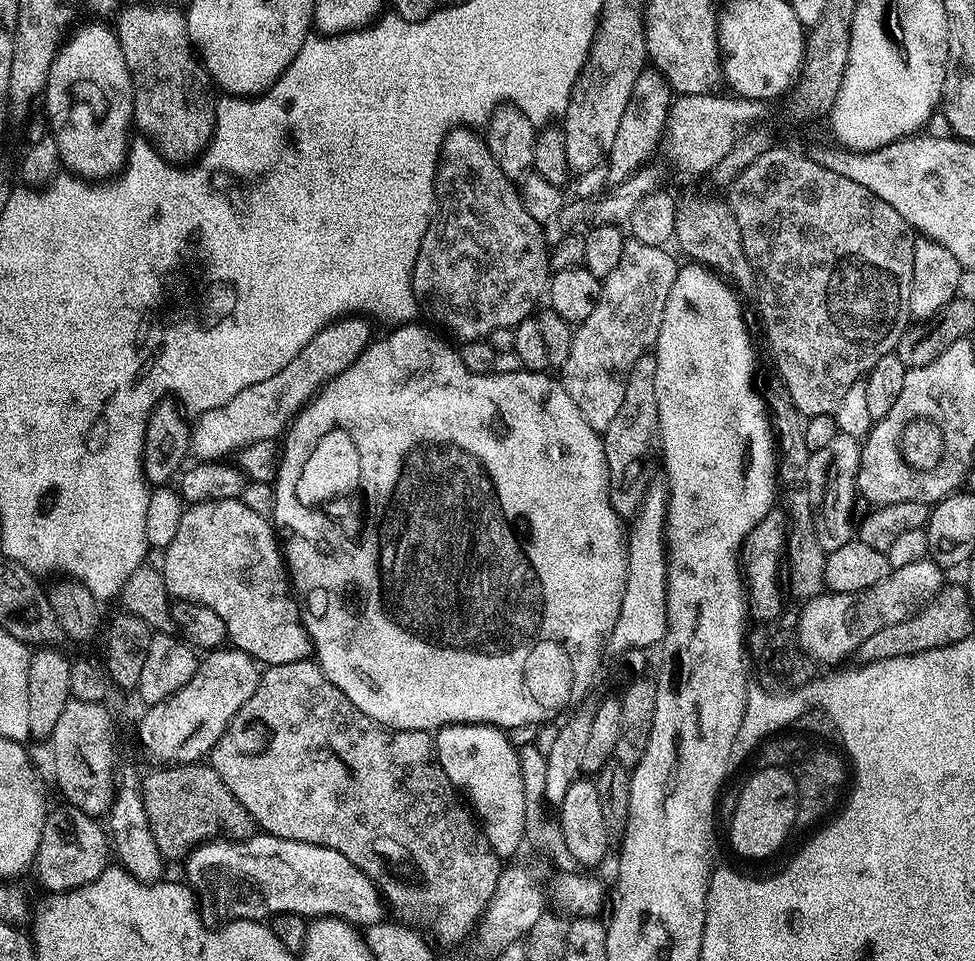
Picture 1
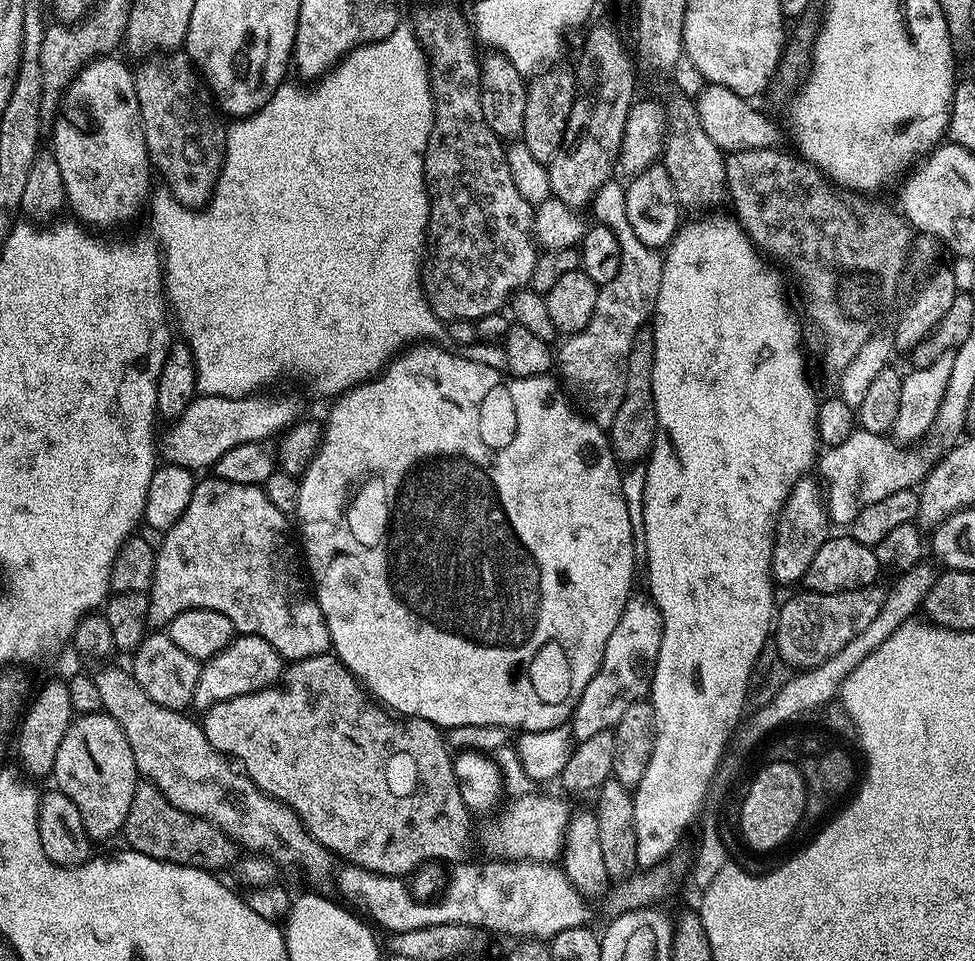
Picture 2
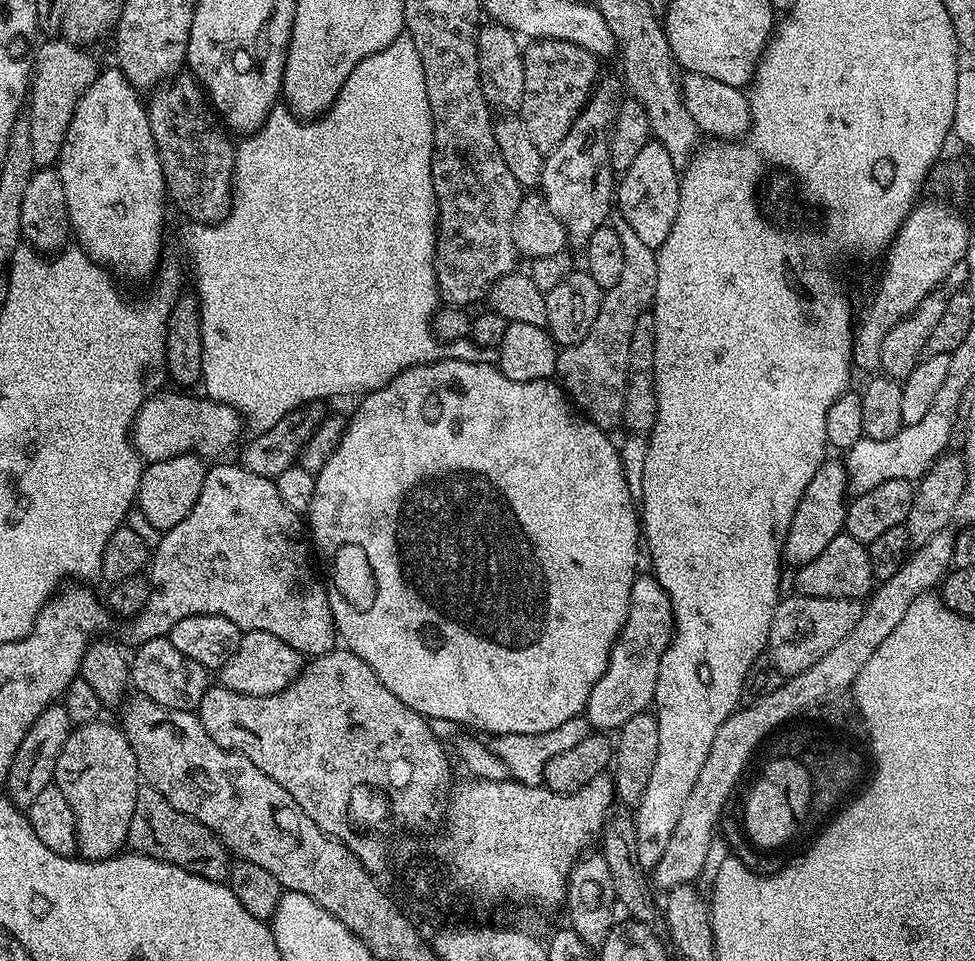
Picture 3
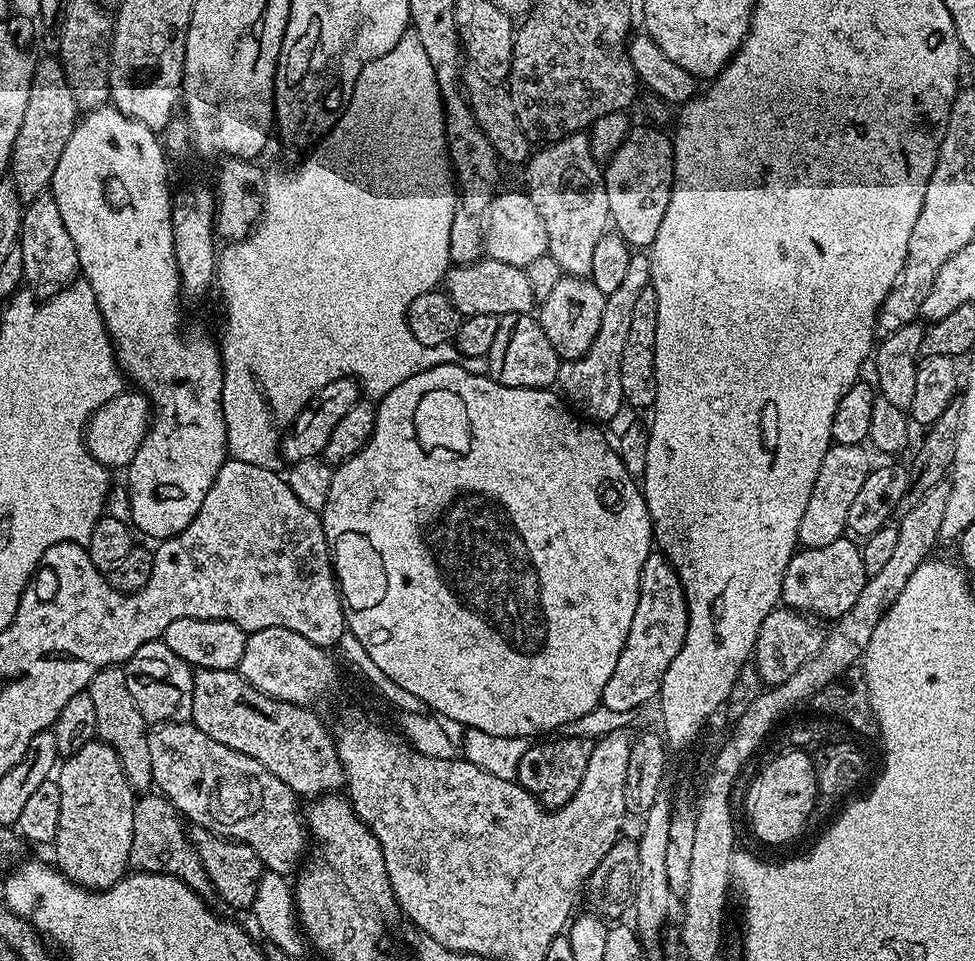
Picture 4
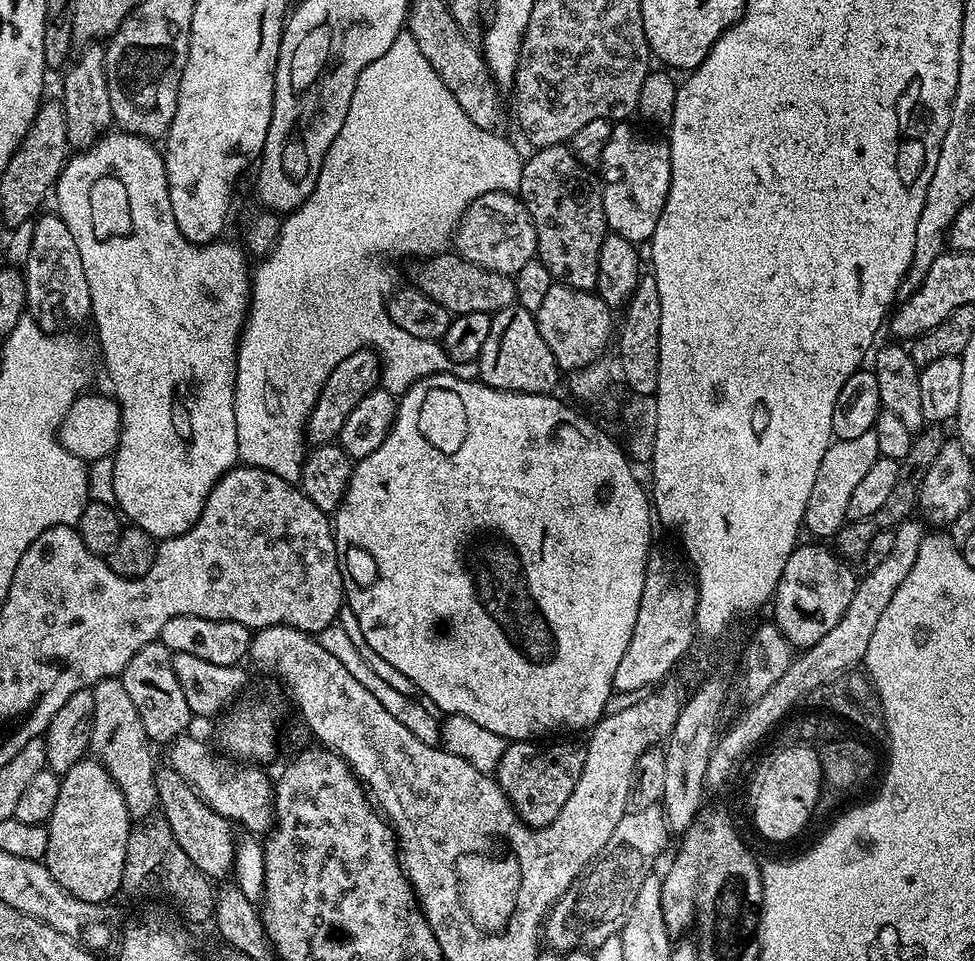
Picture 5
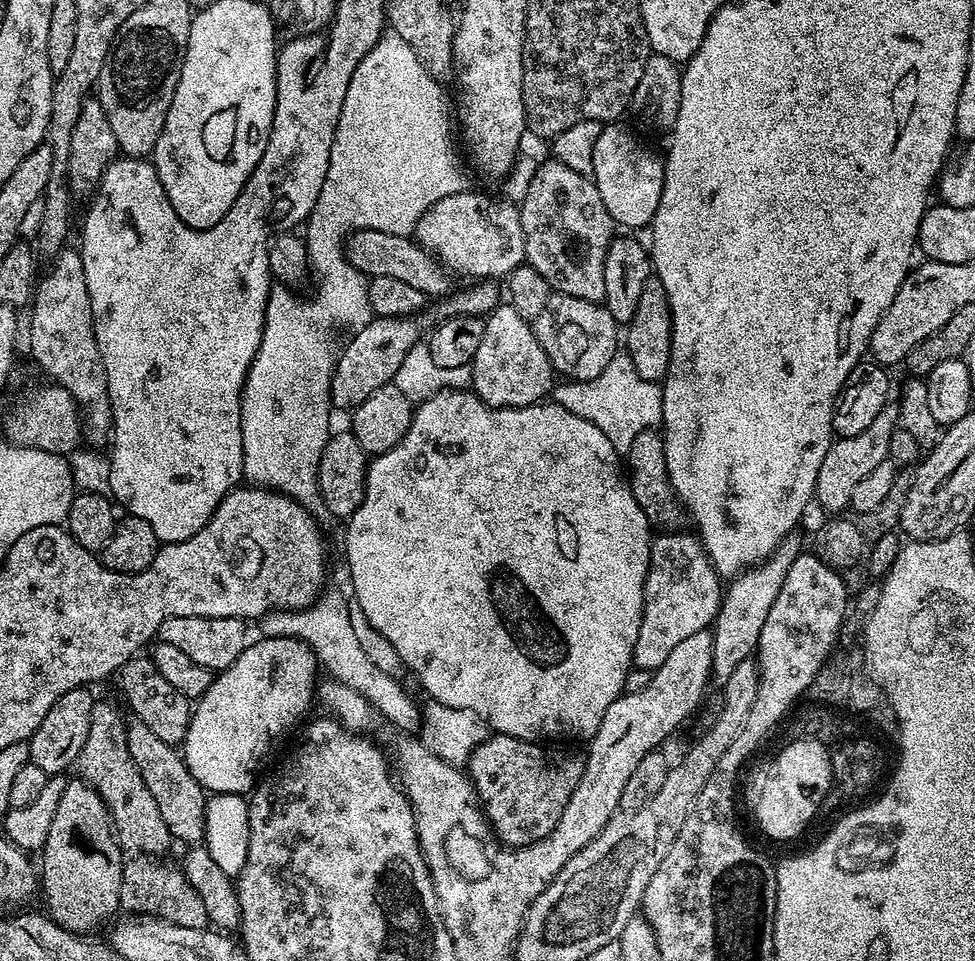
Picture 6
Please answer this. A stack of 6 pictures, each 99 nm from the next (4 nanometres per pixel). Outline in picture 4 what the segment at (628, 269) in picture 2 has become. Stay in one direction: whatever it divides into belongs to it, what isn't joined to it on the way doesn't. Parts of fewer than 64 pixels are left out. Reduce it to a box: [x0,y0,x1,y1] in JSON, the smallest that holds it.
[556,251,651,421]

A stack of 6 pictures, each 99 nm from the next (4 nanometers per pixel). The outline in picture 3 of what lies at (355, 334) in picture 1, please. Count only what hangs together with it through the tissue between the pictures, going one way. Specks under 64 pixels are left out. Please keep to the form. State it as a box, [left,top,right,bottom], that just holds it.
[130,392,242,462]

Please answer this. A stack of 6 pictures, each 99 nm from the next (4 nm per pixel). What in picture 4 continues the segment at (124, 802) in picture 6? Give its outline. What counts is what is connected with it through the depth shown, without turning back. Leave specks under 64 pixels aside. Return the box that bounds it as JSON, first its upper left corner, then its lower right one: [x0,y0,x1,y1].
[86,666,153,794]

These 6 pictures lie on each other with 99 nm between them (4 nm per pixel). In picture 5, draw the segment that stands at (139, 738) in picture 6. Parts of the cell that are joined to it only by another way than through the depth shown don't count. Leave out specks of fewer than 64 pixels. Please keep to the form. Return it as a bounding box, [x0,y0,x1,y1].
[156,766,237,878]

